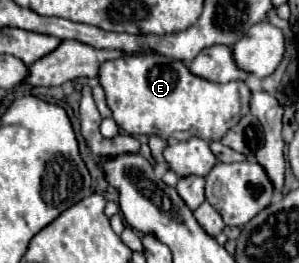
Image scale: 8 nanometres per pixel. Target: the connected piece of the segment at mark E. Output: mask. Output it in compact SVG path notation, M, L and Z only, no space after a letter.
M121 55L117 59L107 59L99 67L99 83L105 91L115 123L129 135L159 135L163 139L177 141L199 137L203 141L217 141L225 135L225 131L229 131L229 127L233 127L233 123L249 113L251 91L243 81L213 83L193 75L185 63L165 55Z

